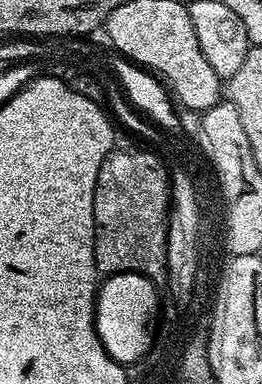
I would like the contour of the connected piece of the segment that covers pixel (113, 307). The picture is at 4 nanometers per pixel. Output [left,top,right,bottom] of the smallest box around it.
[95,272,161,365]

